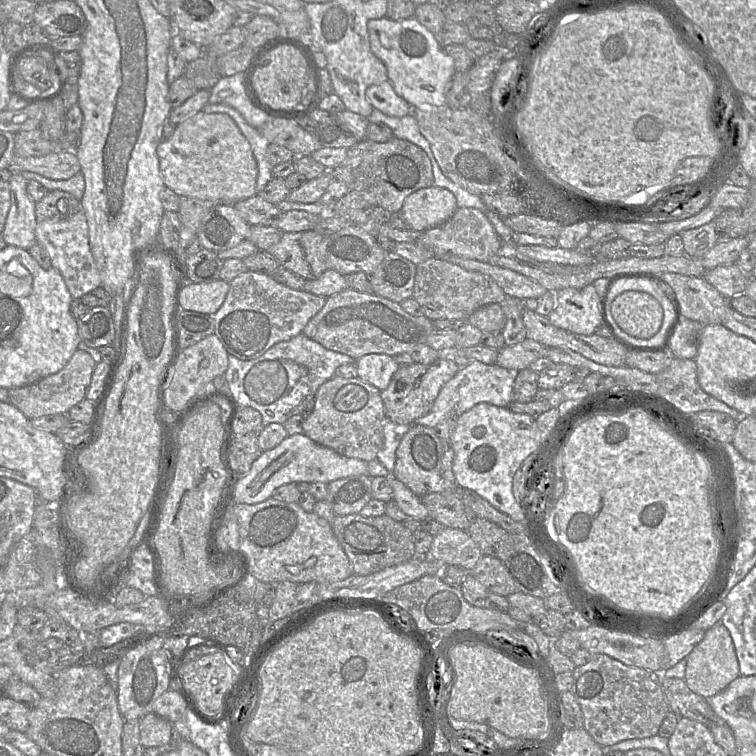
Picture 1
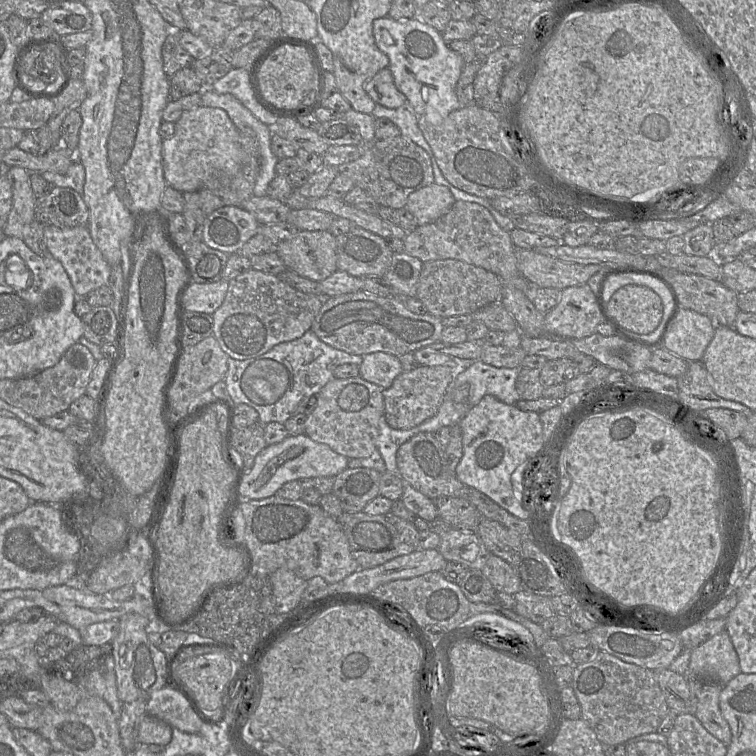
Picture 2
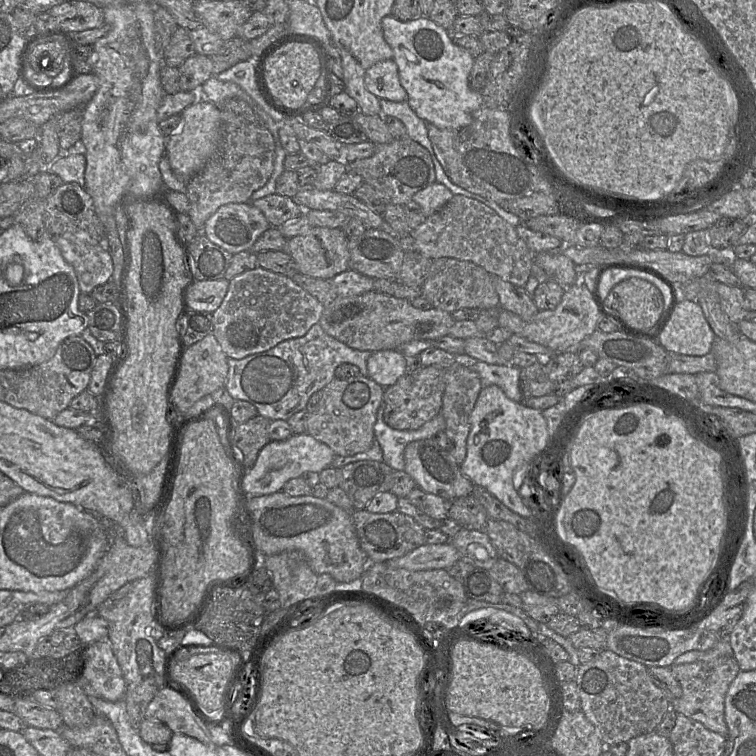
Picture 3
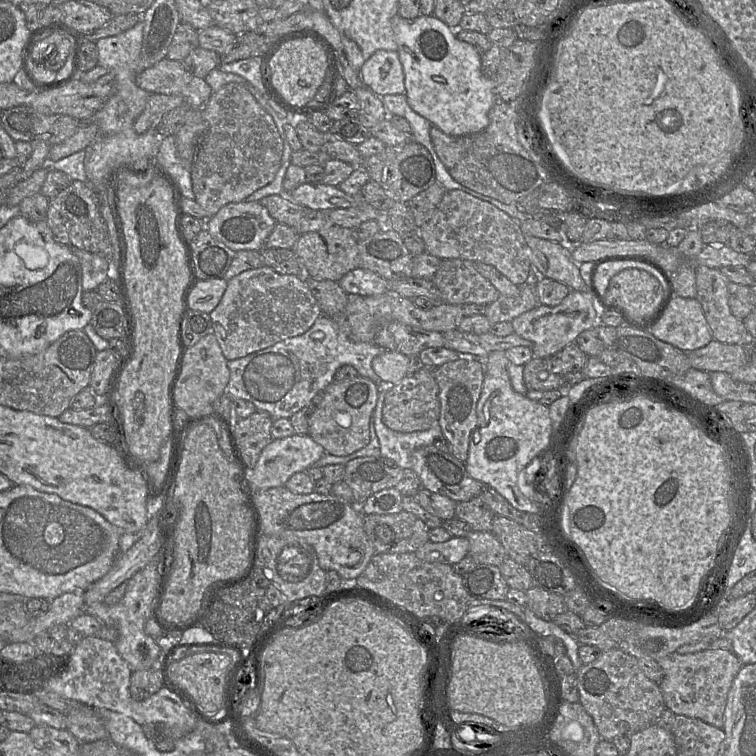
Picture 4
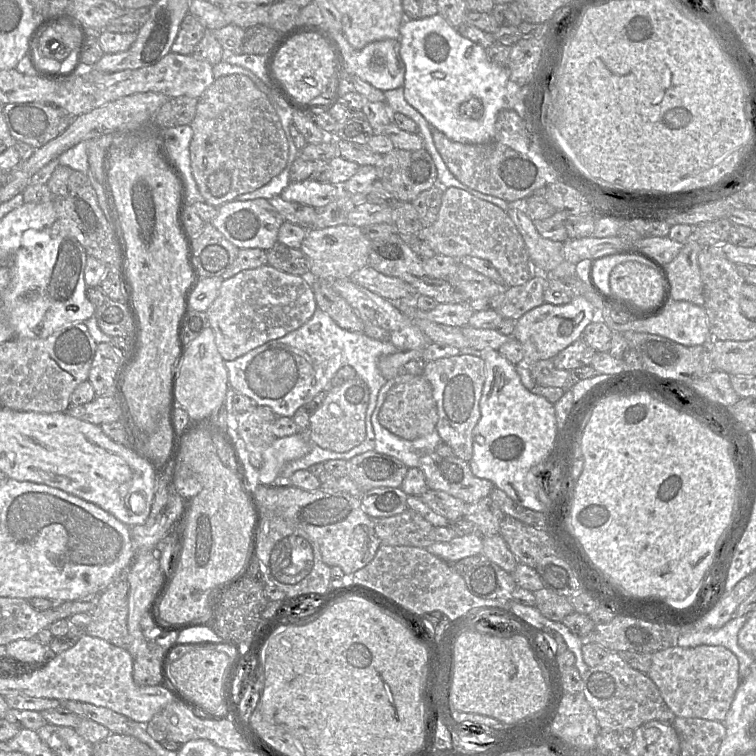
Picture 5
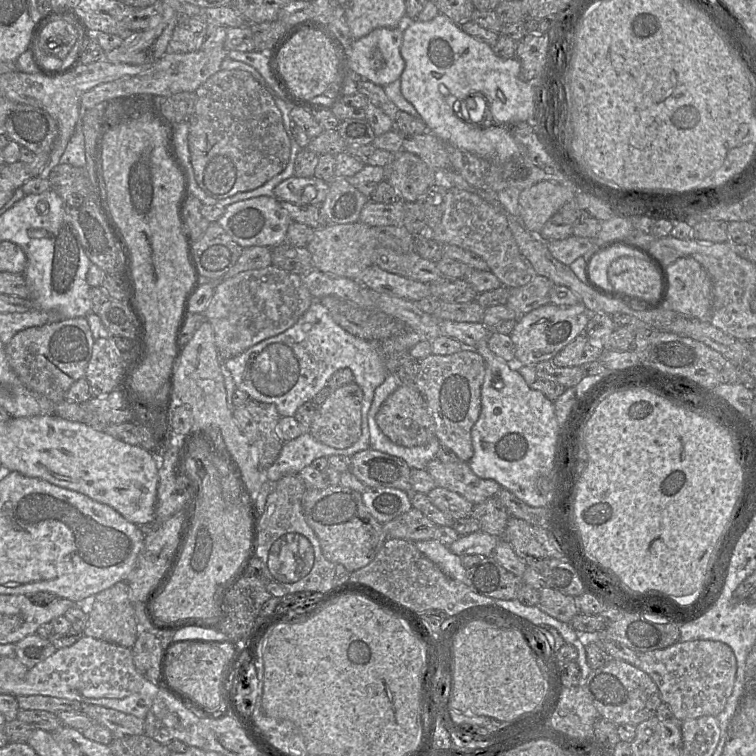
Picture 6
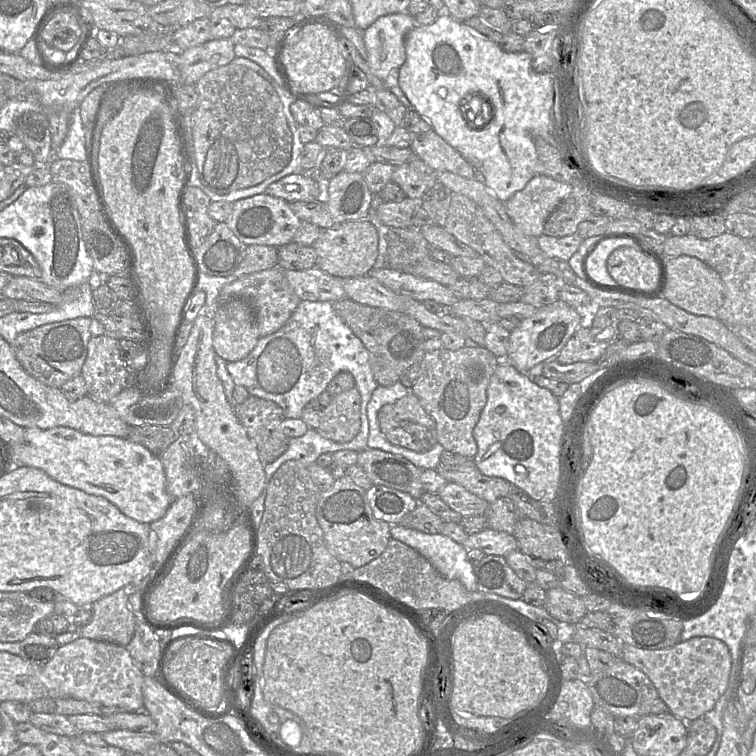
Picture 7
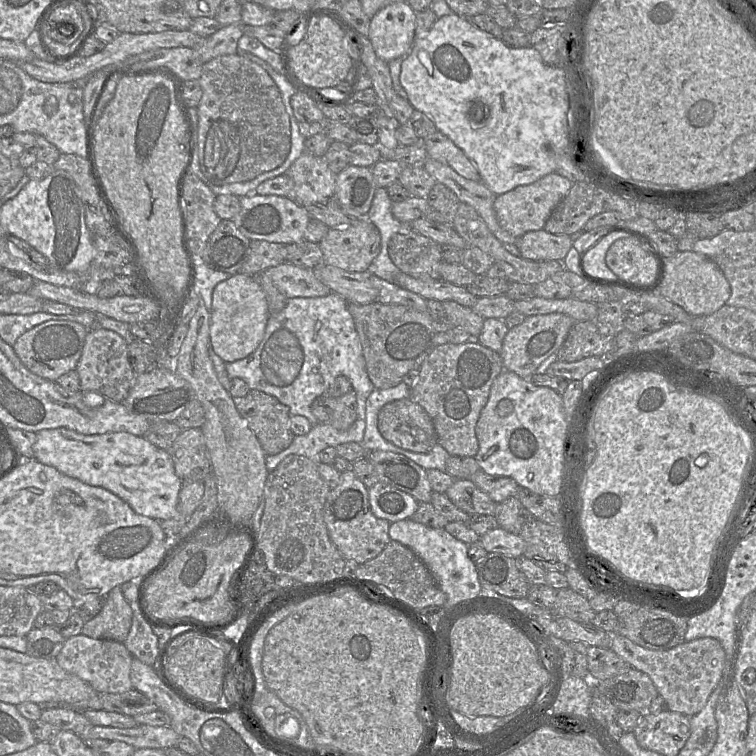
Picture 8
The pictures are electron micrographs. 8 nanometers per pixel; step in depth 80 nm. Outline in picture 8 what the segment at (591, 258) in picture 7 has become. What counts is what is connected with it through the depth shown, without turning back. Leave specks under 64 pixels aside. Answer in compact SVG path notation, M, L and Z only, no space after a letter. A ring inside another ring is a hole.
M613 232L593 245L592 248L582 255L585 271L599 281L609 284L617 283L616 279L618 277L606 264L606 253L614 241L625 237L627 235L622 232Z

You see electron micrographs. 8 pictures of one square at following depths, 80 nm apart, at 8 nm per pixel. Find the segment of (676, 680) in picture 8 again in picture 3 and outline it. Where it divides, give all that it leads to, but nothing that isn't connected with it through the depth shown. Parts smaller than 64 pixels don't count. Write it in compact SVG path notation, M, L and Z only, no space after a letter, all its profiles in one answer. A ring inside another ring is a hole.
M734 655L710 661L697 660L693 663L672 665L671 670L682 688L681 697L671 702L671 709L727 738L728 727L724 717L724 701L729 685L740 672Z

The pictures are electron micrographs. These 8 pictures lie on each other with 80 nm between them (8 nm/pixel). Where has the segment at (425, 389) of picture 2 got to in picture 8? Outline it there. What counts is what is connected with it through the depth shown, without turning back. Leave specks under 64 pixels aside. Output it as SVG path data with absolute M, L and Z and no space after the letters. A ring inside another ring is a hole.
M411 398L385 404L378 413L378 430L385 440L412 452L429 452L437 443L430 416Z

